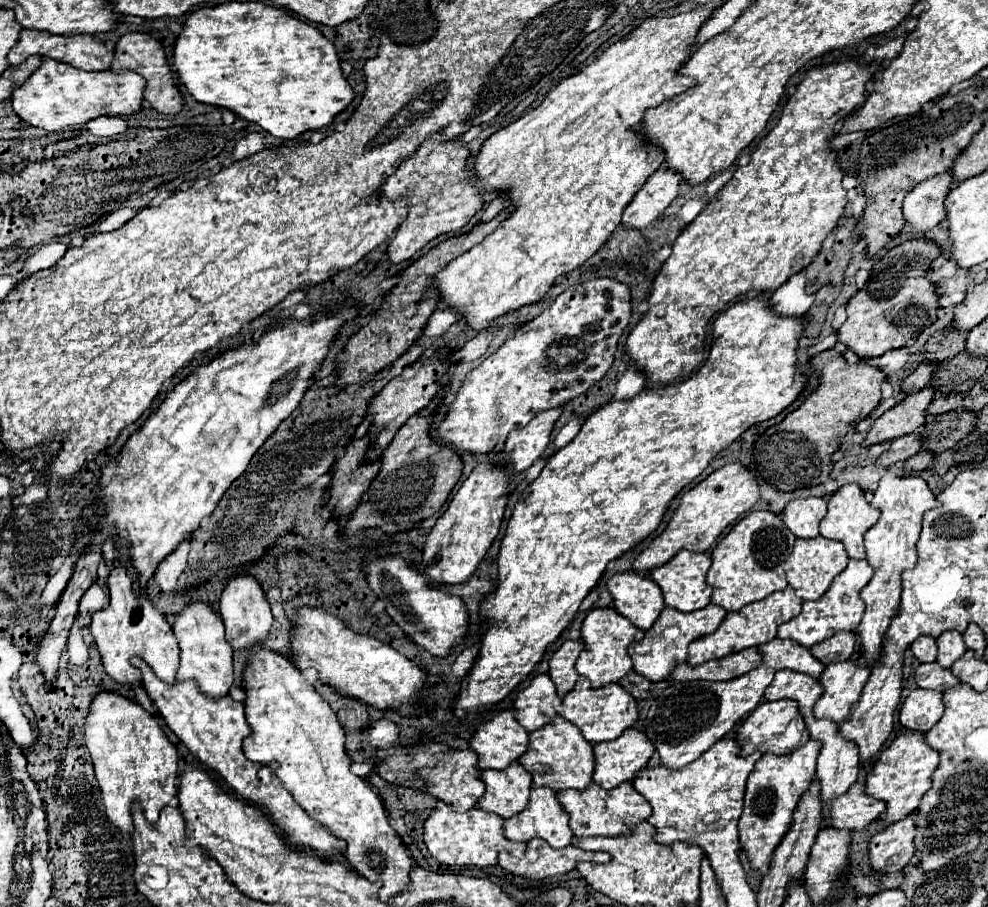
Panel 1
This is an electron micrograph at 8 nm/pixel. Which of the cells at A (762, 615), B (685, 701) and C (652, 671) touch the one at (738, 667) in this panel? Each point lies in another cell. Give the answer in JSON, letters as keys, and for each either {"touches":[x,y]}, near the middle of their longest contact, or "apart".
{"A":{"touches":[721,657]},"B":{"touches":[726,679]},"C":{"touches":[675,668]}}

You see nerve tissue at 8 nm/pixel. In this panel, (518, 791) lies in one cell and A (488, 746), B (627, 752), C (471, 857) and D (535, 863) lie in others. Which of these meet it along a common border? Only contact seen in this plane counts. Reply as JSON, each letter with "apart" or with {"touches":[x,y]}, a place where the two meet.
{"A":{"touches":[500,769]},"B":"apart","C":{"touches":[490,812]},"D":"apart"}

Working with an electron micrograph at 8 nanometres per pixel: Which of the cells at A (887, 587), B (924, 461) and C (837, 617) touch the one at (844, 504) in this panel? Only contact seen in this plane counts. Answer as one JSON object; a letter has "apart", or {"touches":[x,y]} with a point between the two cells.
{"A":{"touches":[871,526]},"B":"apart","C":{"touches":[856,559]}}

